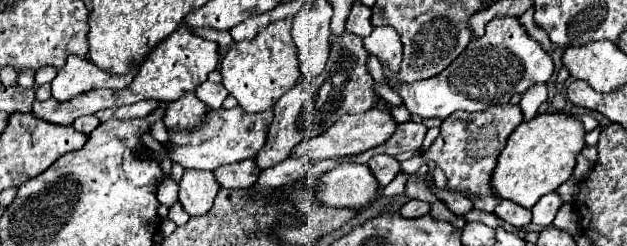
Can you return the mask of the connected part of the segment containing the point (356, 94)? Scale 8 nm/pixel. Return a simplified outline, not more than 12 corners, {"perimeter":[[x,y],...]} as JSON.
{"perimeter":[[358,35],[334,37],[326,69],[274,105],[266,169],[376,95]]}

